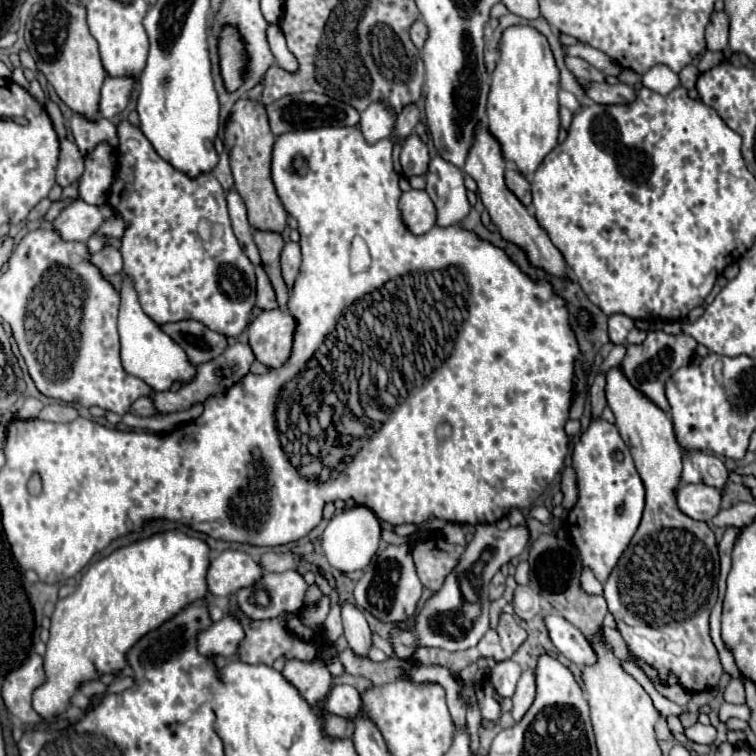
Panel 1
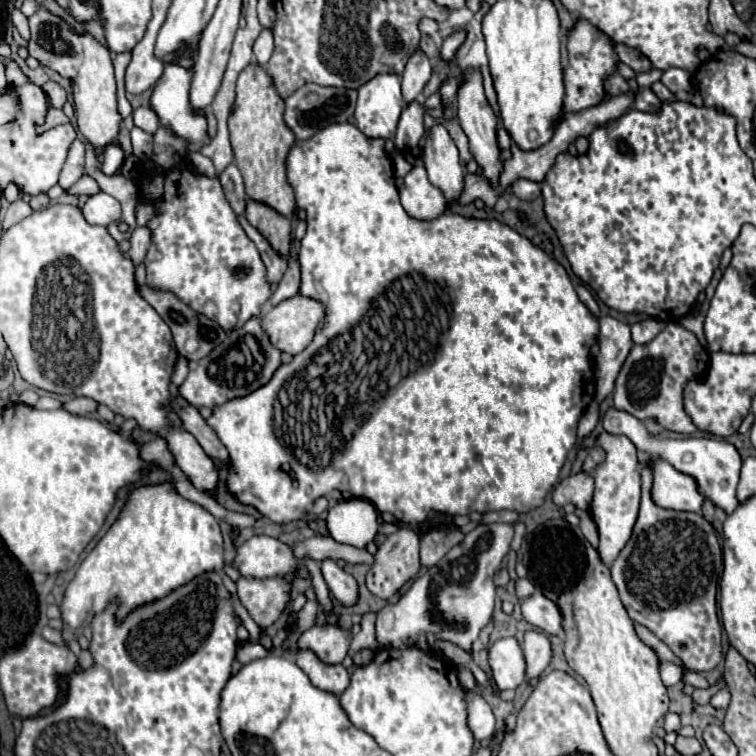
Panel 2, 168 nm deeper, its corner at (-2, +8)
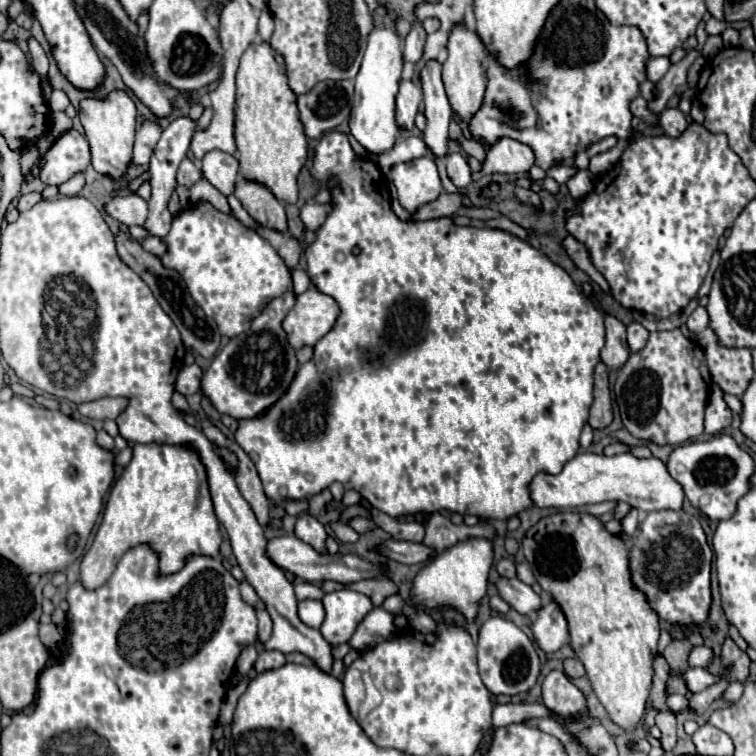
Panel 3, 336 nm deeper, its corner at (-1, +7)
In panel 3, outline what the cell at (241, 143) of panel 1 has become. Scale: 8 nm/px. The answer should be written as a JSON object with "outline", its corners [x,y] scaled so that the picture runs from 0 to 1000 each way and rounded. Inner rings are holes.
{"outline":[[[333,56],[320,71],[312,101],[312,130],[310,180],[320,233],[354,246],[368,265],[389,270],[394,262],[392,235],[407,212],[407,185],[392,146],[392,124],[381,114],[376,77],[354,56]]]}

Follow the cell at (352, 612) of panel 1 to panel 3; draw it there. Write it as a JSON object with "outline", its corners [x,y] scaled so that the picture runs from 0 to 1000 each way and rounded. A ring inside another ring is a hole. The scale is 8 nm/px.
{"outline":[[[397,677],[394,680],[394,688],[392,688],[392,709],[397,714],[407,717],[410,722],[415,722],[418,728],[431,728],[431,722],[429,722],[431,701],[429,701],[429,696],[410,677]]]}

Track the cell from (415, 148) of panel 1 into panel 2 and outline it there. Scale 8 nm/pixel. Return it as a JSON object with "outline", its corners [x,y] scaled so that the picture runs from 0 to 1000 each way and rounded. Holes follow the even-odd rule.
{"outline":[[[546,134],[541,142],[533,144],[528,165],[525,165],[525,176],[522,176],[522,192],[528,200],[544,200],[552,197],[557,184],[562,179],[562,168],[560,168],[560,142]]]}

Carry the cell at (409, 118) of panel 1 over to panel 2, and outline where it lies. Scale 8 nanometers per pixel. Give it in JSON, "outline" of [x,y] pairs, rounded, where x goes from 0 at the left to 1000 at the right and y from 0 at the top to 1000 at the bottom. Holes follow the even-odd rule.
{"outline":[[[552,67],[541,83],[536,86],[536,94],[530,99],[530,118],[533,118],[533,139],[546,136],[546,131],[560,120],[560,115],[570,104],[570,83],[562,75],[562,70]]]}

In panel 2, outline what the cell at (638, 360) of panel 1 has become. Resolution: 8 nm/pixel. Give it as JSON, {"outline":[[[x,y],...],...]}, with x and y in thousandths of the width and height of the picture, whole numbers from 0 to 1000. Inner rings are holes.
{"outline":[[[882,430],[864,451],[837,456],[813,507],[813,538],[832,544],[848,557],[866,554],[885,570],[914,575],[922,567],[903,544],[901,520],[906,507],[917,499],[930,499],[935,485],[938,467],[925,456],[919,440],[901,430]]]}

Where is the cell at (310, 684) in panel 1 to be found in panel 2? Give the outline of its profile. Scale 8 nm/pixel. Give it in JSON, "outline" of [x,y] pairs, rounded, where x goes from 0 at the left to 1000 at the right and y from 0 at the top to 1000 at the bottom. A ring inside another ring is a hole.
{"outline":[[[451,821],[448,827],[417,827],[398,837],[393,848],[393,858],[414,858],[425,874],[435,874],[435,880],[446,880],[456,872],[464,851],[464,835]]]}

